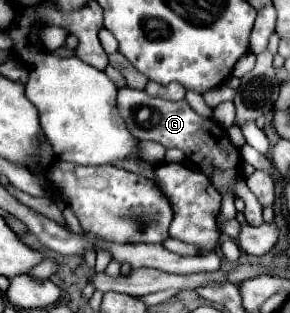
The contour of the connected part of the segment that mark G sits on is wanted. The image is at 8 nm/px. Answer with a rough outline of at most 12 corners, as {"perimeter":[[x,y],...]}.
{"perimeter":[[118,91],[136,139],[184,151],[218,189],[234,191],[240,151],[186,101]]}

